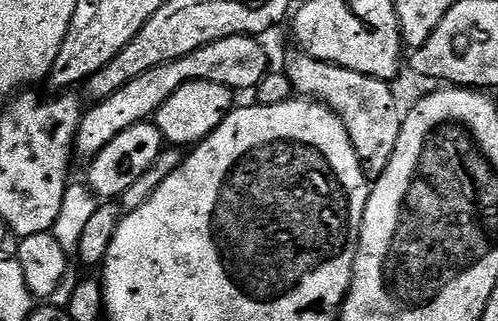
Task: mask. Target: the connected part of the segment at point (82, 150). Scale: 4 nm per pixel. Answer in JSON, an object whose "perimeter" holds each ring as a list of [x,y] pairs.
{"perimeter":[[[240,35],[238,37],[226,37],[220,41],[209,43],[173,63],[161,63],[161,67],[153,67],[153,71],[145,71],[145,75],[137,75],[117,95],[109,95],[109,99],[92,104],[84,112],[79,130],[75,136],[74,156],[89,163],[121,131],[133,127],[137,123],[154,118],[155,113],[187,81],[212,81],[221,83],[226,89],[240,91],[239,89],[254,90],[257,83],[269,72],[267,65],[267,53],[258,45],[256,38],[251,35]]]}

